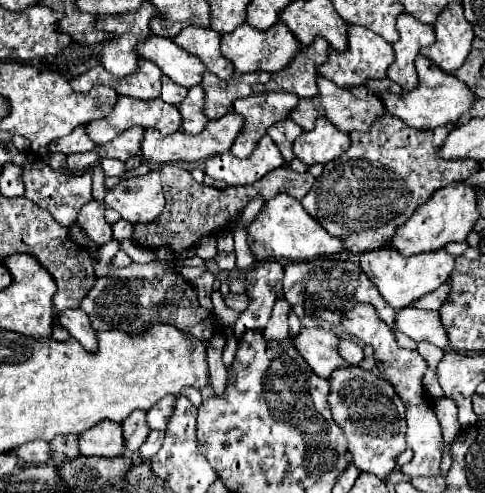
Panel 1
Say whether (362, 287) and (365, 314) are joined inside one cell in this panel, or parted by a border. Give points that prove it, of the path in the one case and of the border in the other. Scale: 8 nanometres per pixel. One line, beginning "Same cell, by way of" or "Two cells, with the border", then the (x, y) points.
Two cells, with the border (343, 313), (361, 303), (371, 304), (375, 307), (379, 317), (393, 330), (397, 345), (410, 350), (417, 350)

